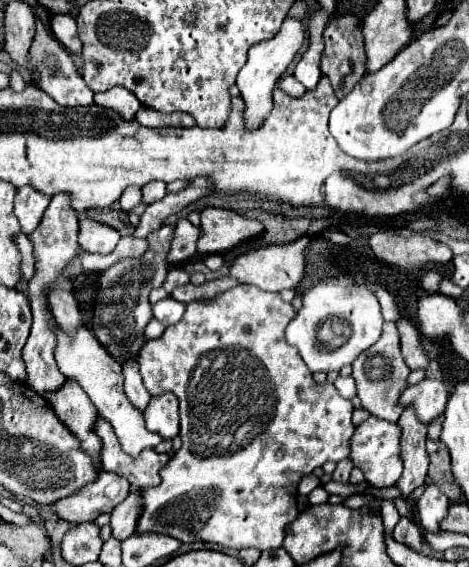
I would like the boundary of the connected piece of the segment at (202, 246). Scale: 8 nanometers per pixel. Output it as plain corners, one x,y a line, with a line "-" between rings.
205,207
201,211
201,229
203,235
197,249
201,255
211,255
227,251
237,243
259,235
263,225
257,219
247,219
235,211

